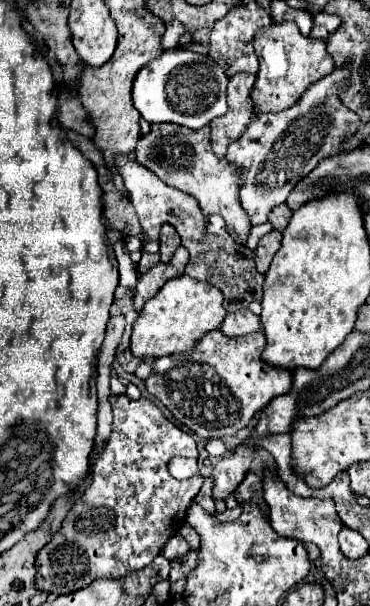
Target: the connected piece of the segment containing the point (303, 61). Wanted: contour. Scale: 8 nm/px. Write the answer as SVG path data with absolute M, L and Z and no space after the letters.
M272 23L260 29L254 37L254 49L260 61L256 83L250 93L254 113L278 113L292 107L312 81L318 81L334 69L334 59L326 51L326 41L300 35L298 27L292 23Z

